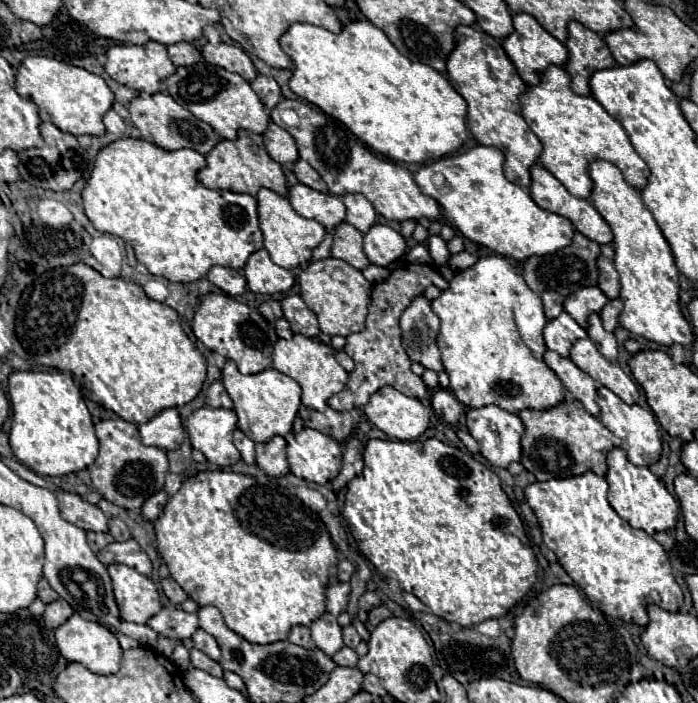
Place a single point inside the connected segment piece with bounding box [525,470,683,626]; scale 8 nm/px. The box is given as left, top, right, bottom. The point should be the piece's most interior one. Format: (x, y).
(621, 569)

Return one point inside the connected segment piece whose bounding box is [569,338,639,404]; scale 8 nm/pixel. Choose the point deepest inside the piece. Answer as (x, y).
(584, 353)

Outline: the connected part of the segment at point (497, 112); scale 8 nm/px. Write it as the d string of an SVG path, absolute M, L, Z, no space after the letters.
M477 24L457 26L453 36L455 48L447 56L447 80L469 106L467 128L479 144L499 148L505 154L503 172L507 180L521 188L527 188L531 184L529 168L537 162L543 150L541 140L531 132L521 116L519 94L527 88L527 84L515 72L515 66L507 58L499 38L489 36Z

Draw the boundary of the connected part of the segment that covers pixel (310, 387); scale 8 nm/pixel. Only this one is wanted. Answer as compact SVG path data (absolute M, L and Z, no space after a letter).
M295 334L291 340L279 340L273 350L273 368L291 376L293 380L299 382L303 394L301 402L313 410L325 410L327 400L341 392L347 384L347 372L339 366L339 362L333 356L333 348L323 344L317 338L307 338Z

